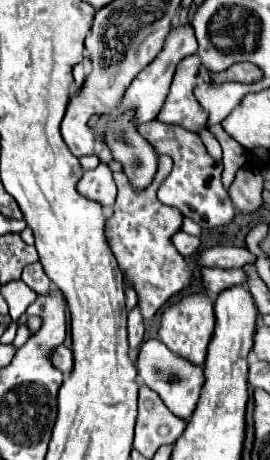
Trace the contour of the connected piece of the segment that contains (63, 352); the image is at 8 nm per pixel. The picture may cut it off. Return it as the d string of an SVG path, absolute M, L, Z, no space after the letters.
M65 345L57 347L57 351L53 351L53 355L51 355L51 363L53 363L57 369L61 369L63 375L67 377L67 375L71 373L71 369L73 369L73 355L71 355L71 349L67 349Z

